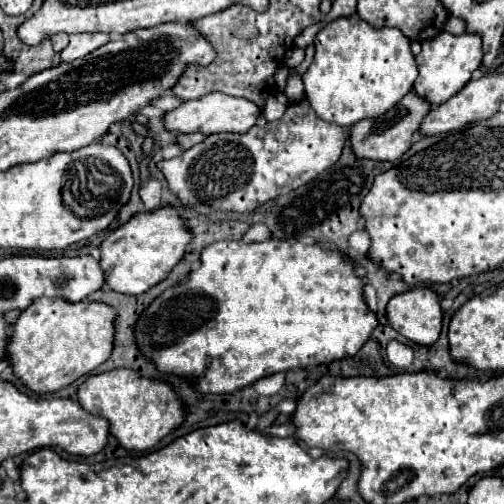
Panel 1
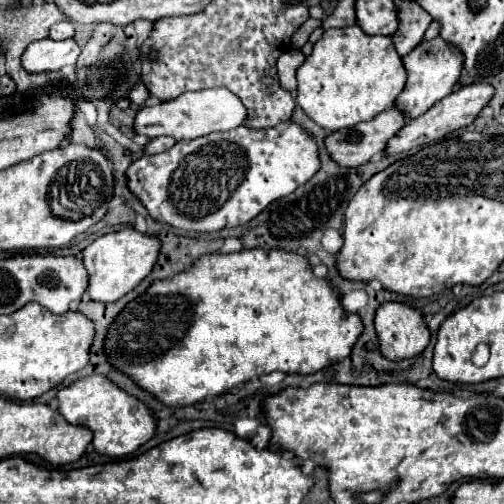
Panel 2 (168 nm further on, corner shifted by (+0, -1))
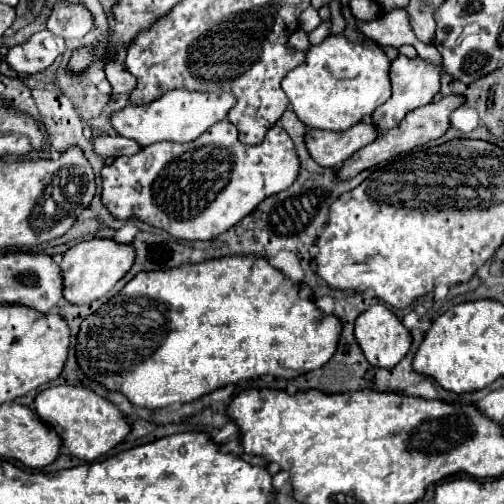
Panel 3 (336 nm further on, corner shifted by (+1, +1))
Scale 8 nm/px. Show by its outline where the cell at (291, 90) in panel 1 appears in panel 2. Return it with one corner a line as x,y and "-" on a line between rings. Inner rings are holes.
287,50
281,54
279,62
277,62
277,70
279,70
279,80
281,80
281,86
289,92
295,94
295,88
297,88
297,80
295,80
295,72
297,68
303,64
305,56
301,50

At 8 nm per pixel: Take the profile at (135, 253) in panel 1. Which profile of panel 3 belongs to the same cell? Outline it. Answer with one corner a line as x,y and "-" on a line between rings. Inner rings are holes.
92,238
78,242
64,254
64,260
60,264
64,274
64,298
70,304
82,306
106,296
116,286
116,282
128,274
134,260
136,250
132,244
120,244
112,238

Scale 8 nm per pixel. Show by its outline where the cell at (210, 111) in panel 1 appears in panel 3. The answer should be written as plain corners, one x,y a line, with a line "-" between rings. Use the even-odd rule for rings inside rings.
172,90
160,96
156,102
142,104
142,106
126,106
124,110
112,116
112,126
118,134
136,140
142,146
150,146
154,142
170,140
170,142
190,142
196,140
200,134
206,132
212,124
228,118
228,110
232,110
236,96
232,92
188,92
188,90

